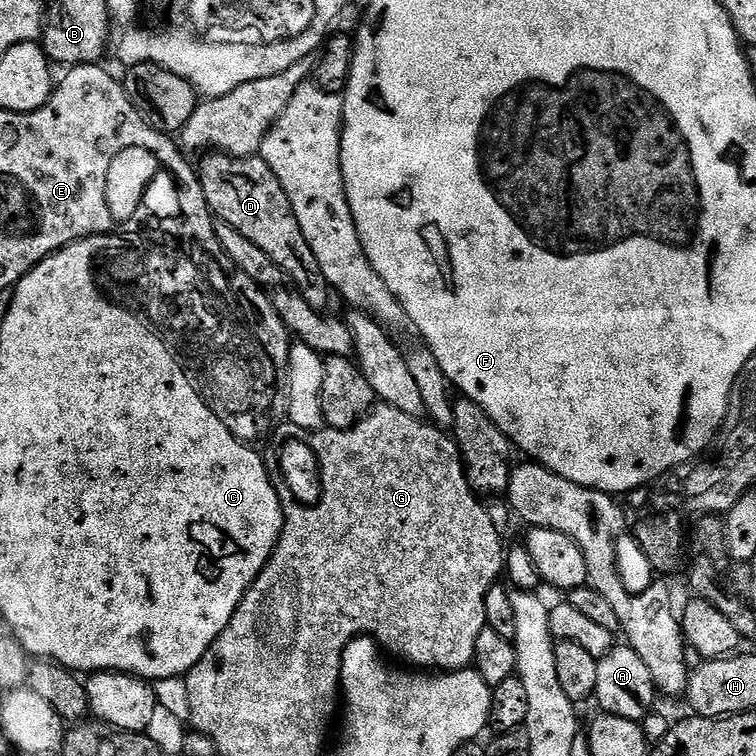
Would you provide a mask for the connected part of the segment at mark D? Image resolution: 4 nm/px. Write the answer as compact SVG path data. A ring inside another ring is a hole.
M213 151L201 160L204 161L198 164L198 173L211 215L219 223L234 226L238 234L266 250L312 308L327 309L330 289L326 274L322 274L322 266L318 266L318 258L314 258L314 250L310 250L310 242L306 242L306 234L302 234L302 226L298 226L298 218L294 218L290 198L286 198L282 182L274 178L274 170L270 170L258 154L230 156L226 152Z

